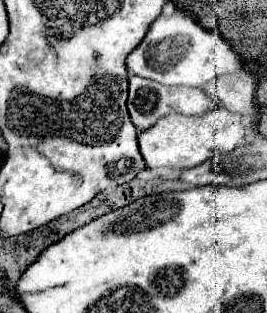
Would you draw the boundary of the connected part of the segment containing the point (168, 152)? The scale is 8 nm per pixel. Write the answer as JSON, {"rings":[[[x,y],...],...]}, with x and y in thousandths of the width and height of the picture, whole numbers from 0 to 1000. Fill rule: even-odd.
{"rings":[[[813,335],[805,348],[783,348],[768,367],[745,374],[700,374],[670,361],[640,361],[625,374],[603,374],[573,412],[543,412],[521,425],[521,476],[528,495],[566,540],[708,540],[730,534],[813,489],[858,489],[873,482],[918,438],[918,393],[895,361],[850,355],[835,335]],[[858,406],[903,406],[903,425],[858,425]]]}

